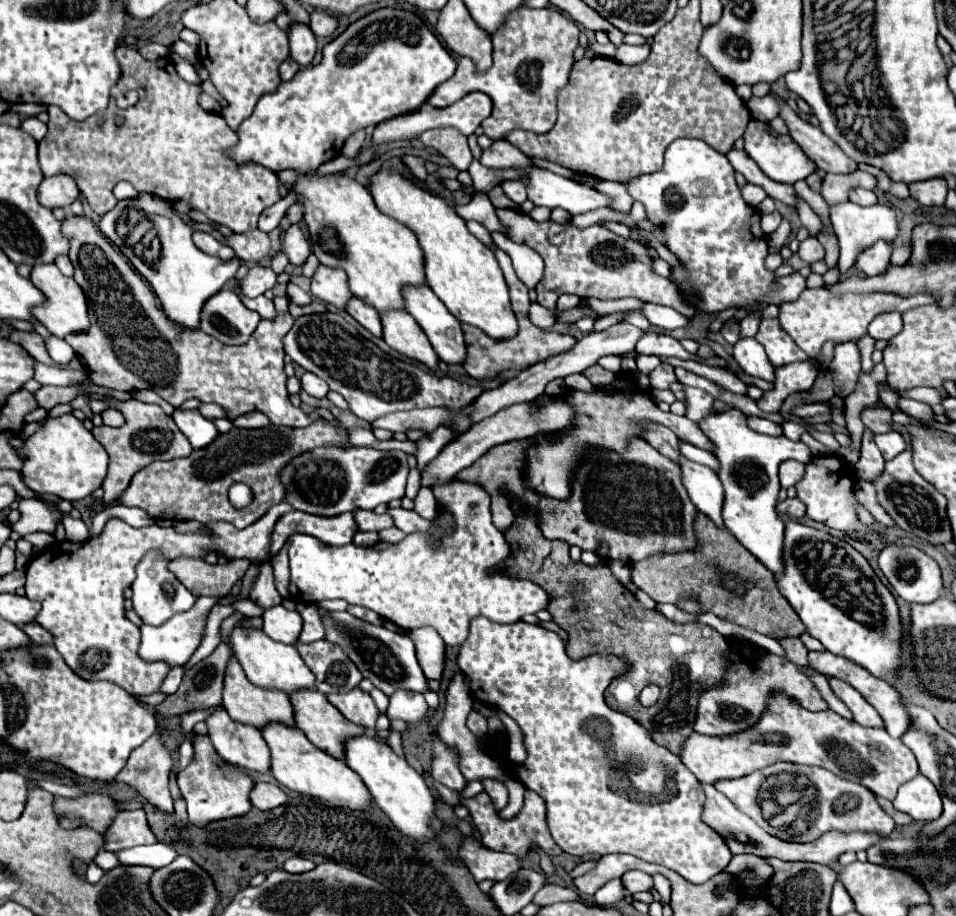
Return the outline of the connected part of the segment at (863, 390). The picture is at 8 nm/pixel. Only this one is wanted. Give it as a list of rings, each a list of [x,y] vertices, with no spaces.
[[[883,363],[875,365],[873,373],[861,373],[857,387],[849,397],[845,397],[845,421],[849,429],[849,437],[853,441],[853,451],[841,447],[837,455],[841,455],[843,461],[849,465],[855,465],[859,459],[859,447],[861,447],[861,433],[863,433],[863,421],[861,421],[861,411],[876,403],[879,400],[877,383],[883,383],[887,379],[887,369]]]

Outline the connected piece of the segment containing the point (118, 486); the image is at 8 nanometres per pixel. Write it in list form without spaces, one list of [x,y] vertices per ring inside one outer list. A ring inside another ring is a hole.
[[[131,399],[131,401],[121,403],[121,413],[125,415],[123,427],[107,427],[107,425],[93,427],[95,439],[109,453],[109,473],[107,473],[105,481],[101,483],[105,503],[113,503],[127,489],[131,477],[139,469],[149,465],[151,461],[157,461],[157,459],[167,461],[167,459],[187,457],[193,451],[193,447],[189,445],[189,439],[177,429],[175,421],[169,415],[165,415],[159,405],[149,405],[149,403]],[[153,429],[157,433],[151,433]]]

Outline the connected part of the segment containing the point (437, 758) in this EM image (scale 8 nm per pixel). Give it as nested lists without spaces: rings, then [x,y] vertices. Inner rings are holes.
[[[439,739],[433,741],[433,763],[431,763],[431,775],[435,781],[443,783],[445,787],[453,791],[461,791],[465,787],[465,777],[461,775],[457,767],[457,753],[453,749],[445,747]]]

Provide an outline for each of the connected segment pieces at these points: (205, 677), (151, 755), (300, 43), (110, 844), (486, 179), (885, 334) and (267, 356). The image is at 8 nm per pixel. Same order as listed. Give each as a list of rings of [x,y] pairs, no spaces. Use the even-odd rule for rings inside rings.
[[[219,643],[219,647],[207,659],[185,671],[175,697],[167,697],[157,711],[165,717],[177,717],[183,711],[221,705],[223,677],[229,657],[231,649],[225,643]]]
[[[157,733],[151,735],[141,747],[133,749],[127,765],[115,777],[117,781],[129,783],[139,791],[145,801],[171,813],[173,797],[169,793],[169,769],[173,761],[169,749],[159,743]]]
[[[291,21],[289,29],[287,29],[287,39],[289,39],[291,57],[293,57],[301,67],[311,65],[313,55],[315,55],[315,51],[317,51],[317,43],[315,43],[315,37],[313,37],[311,29],[309,29],[305,23]]]
[[[135,809],[135,811],[121,811],[111,827],[107,829],[105,835],[105,849],[107,851],[121,851],[125,847],[135,847],[135,845],[149,845],[155,843],[157,837],[153,835],[145,811]]]
[[[477,159],[471,161],[469,173],[473,177],[473,189],[475,191],[485,191],[485,193],[491,191],[495,185],[499,185],[501,181],[507,181],[507,179],[521,181],[517,169],[487,169]]]
[[[881,313],[869,323],[869,335],[873,339],[891,339],[903,329],[903,321],[899,313]]]
[[[67,215],[61,223],[61,233],[69,239],[69,257],[75,267],[75,281],[83,287],[87,305],[89,305],[89,319],[91,329],[87,333],[69,335],[65,341],[75,349],[79,357],[87,361],[89,377],[93,383],[117,389],[117,391],[137,391],[137,389],[153,389],[157,395],[161,395],[165,401],[169,401],[173,407],[179,407],[183,401],[191,397],[199,397],[203,403],[219,403],[227,409],[229,417],[235,419],[249,411],[263,411],[273,425],[287,425],[287,427],[307,427],[317,417],[325,417],[327,421],[335,421],[335,417],[325,408],[317,408],[315,413],[305,415],[300,407],[293,407],[287,393],[287,375],[283,371],[283,335],[291,329],[293,317],[287,311],[289,299],[287,297],[275,297],[275,309],[277,317],[273,321],[261,319],[257,329],[253,331],[253,337],[245,345],[225,345],[201,329],[183,329],[177,323],[169,321],[165,317],[163,309],[155,305],[155,293],[149,287],[149,283],[137,273],[137,269],[131,267],[129,259],[113,245],[103,233],[95,227],[95,223],[85,215]]]

